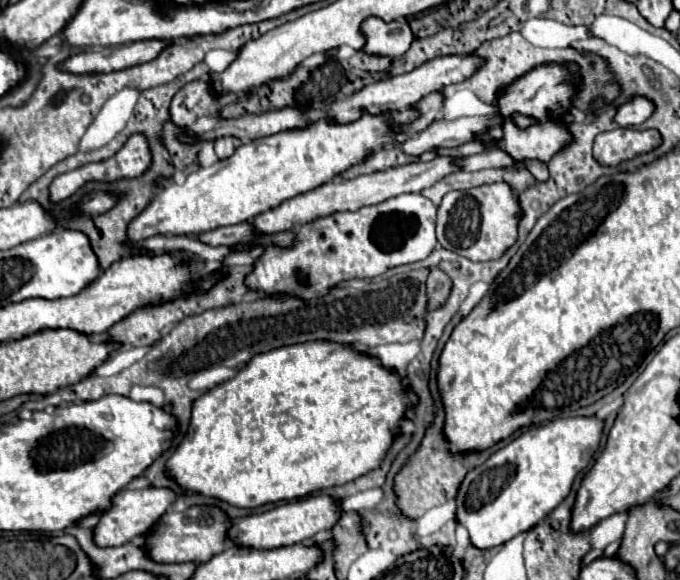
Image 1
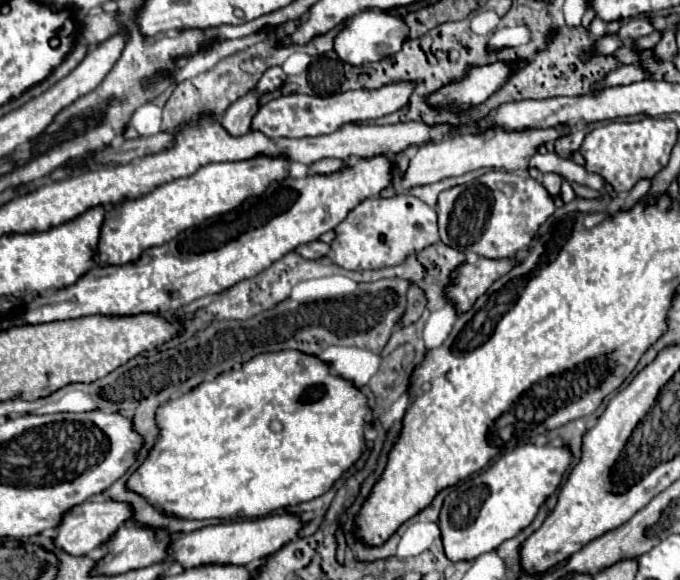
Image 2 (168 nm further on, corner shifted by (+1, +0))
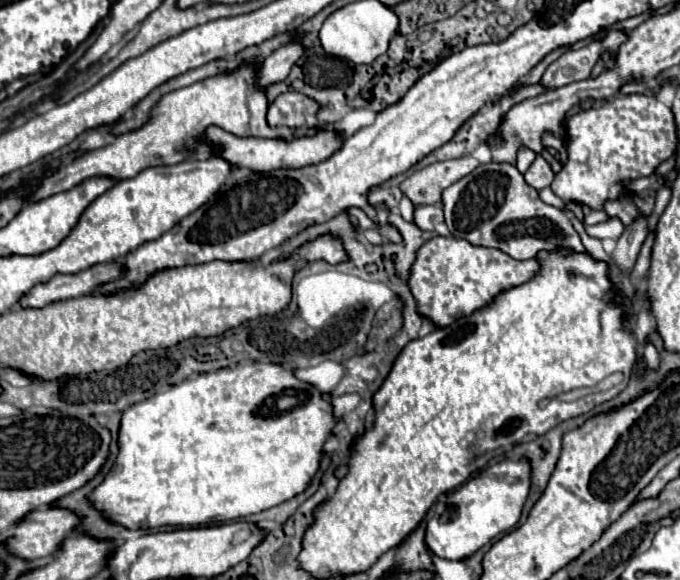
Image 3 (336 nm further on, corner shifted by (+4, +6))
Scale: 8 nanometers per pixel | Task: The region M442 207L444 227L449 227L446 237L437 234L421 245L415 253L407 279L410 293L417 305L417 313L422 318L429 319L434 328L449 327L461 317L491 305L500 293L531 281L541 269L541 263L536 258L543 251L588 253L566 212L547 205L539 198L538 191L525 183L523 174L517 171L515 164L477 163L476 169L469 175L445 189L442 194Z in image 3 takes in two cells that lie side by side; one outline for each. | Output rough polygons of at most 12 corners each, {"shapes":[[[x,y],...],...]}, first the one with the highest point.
{"shapes":[[[515,164],[442,194],[447,233],[519,261],[588,253]],[[437,234],[407,279],[434,328],[531,281],[539,260]]]}

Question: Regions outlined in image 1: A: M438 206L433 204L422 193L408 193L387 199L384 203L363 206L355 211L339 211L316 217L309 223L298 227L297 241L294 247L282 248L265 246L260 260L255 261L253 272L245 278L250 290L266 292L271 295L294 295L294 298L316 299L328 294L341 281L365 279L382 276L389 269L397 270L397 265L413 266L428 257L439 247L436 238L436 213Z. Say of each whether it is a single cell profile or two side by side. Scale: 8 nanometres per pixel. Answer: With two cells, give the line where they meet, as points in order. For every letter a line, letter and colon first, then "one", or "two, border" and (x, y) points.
A: one

